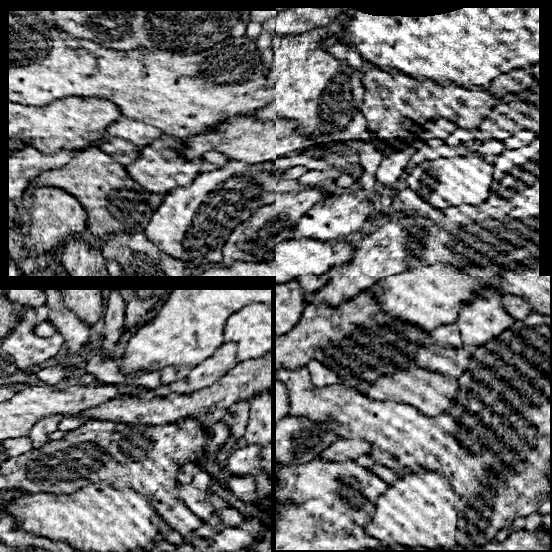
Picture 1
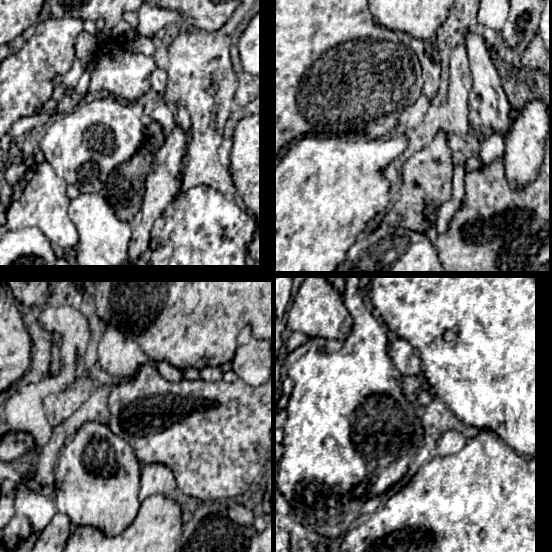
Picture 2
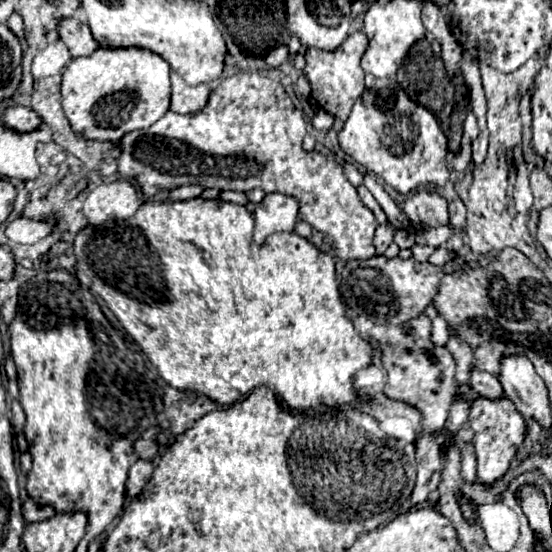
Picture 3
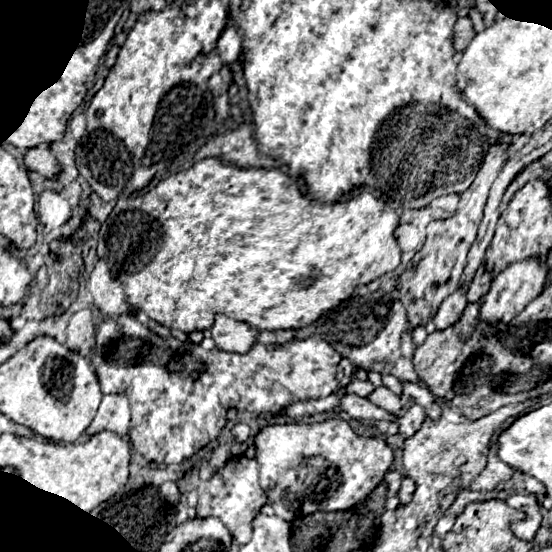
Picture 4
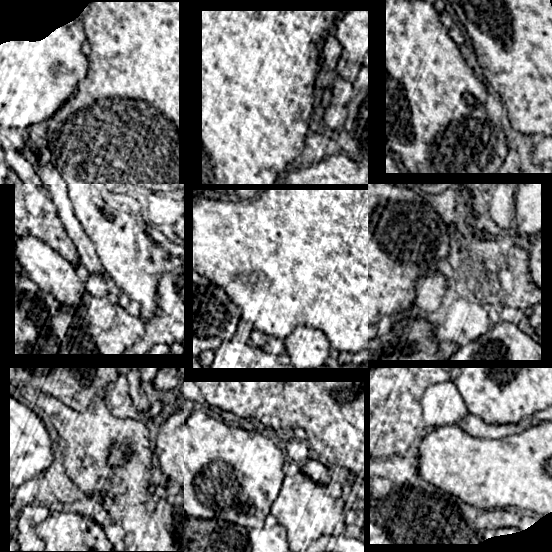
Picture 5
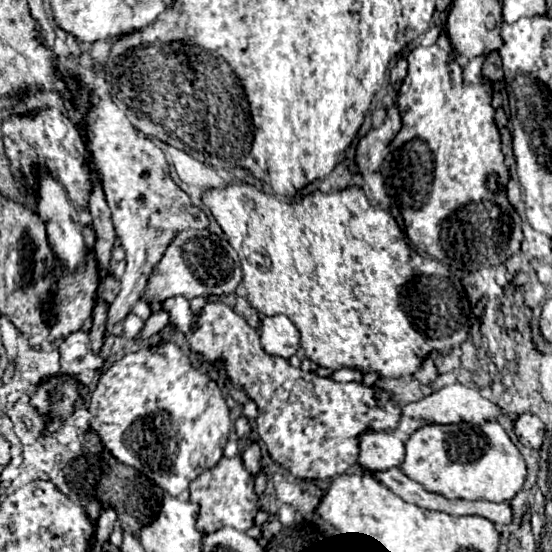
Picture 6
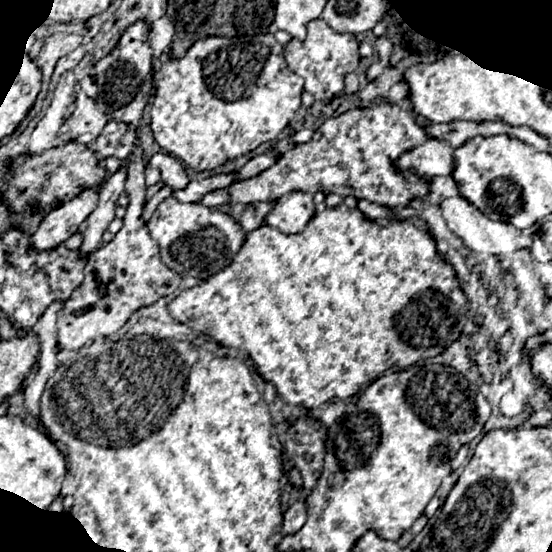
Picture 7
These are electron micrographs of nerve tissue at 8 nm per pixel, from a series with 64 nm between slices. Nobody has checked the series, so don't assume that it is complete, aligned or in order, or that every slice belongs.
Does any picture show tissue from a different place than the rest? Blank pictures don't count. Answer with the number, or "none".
1

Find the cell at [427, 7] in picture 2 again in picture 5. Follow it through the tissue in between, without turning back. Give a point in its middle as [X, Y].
[23, 65]

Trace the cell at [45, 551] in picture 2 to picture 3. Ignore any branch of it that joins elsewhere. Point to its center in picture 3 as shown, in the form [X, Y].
[76, 36]

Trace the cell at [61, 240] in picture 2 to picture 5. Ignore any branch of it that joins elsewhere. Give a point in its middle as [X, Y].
[308, 511]

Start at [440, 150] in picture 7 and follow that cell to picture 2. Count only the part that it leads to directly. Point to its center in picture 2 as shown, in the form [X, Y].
[158, 478]

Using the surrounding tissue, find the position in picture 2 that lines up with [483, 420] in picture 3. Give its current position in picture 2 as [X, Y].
[477, 124]

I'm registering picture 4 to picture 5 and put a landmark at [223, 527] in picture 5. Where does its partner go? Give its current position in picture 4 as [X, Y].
[314, 524]

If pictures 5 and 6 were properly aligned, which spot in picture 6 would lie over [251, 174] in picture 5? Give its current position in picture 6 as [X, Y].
[284, 166]

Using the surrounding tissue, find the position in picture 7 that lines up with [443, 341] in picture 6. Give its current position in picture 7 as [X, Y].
[443, 290]

